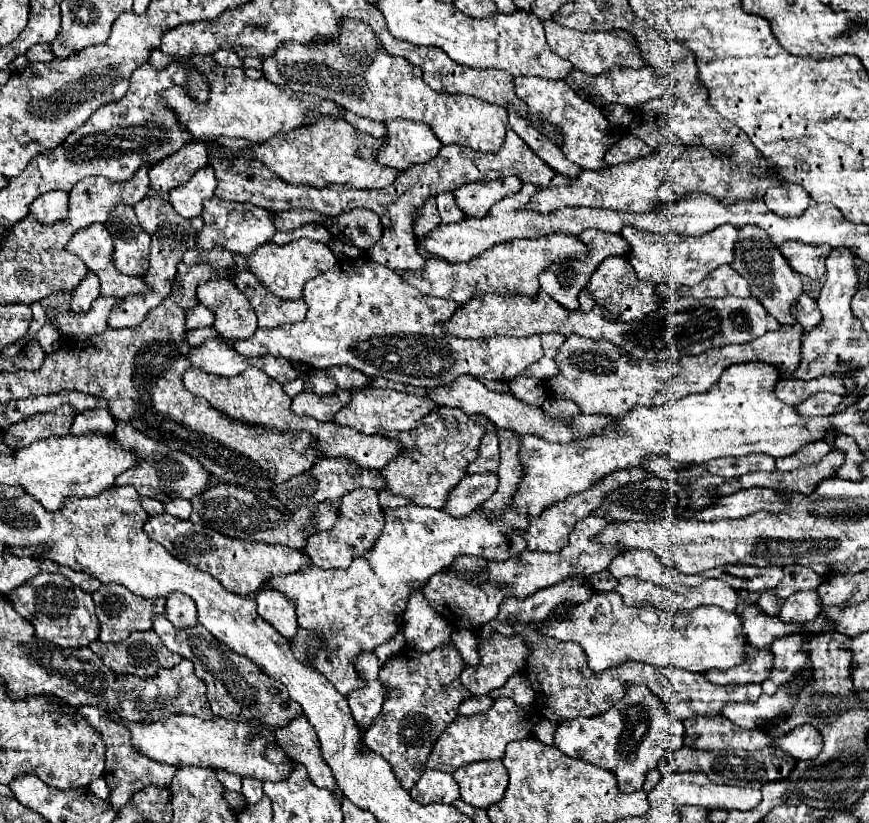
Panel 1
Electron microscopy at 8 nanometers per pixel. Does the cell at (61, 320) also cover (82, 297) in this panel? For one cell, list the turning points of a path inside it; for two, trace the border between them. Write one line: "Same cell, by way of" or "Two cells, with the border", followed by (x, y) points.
Two cells, with the border (71, 308), (73, 308), (73, 310), (77, 312), (86, 312), (88, 311), (88, 309), (90, 309), (92, 301), (95, 301), (100, 295)

